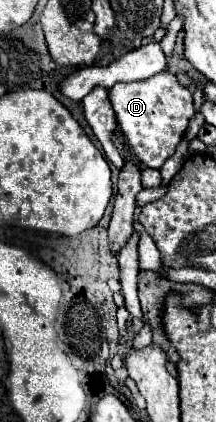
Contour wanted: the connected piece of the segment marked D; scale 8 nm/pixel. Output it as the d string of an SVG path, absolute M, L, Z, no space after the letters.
M159 72L137 82L119 82L109 90L109 102L115 110L115 118L127 140L129 152L133 152L143 166L157 170L175 152L189 120L195 114L191 92L183 88L171 72Z

